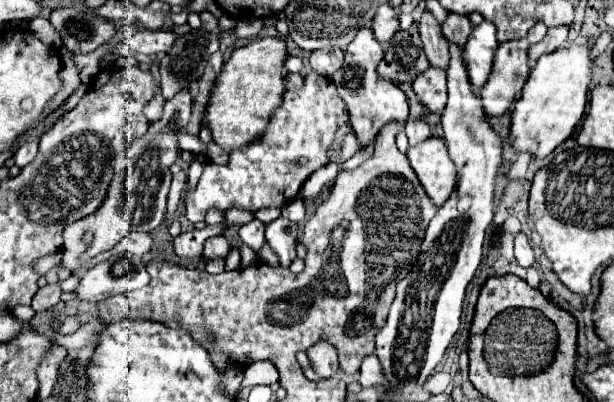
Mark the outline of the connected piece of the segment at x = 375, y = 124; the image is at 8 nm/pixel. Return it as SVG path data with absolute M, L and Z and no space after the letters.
M361 28L355 36L355 40L347 46L345 54L345 64L339 72L333 74L333 82L337 84L339 96L345 100L349 108L349 124L359 136L361 146L367 146L369 142L375 140L379 130L393 120L405 120L409 114L409 100L403 90L397 88L397 84L383 80L377 74L377 64L383 60L383 48L375 40L371 28Z

